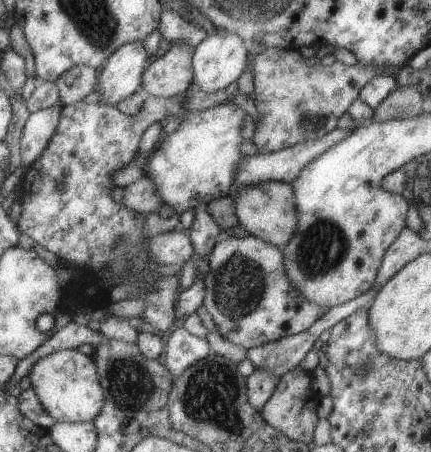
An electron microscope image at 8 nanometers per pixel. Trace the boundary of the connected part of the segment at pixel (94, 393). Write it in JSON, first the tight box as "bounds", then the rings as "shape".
{"bounds":[28,349,103,422],"shape":[[[61,349],[37,359],[28,373],[30,387],[35,391],[41,407],[55,422],[90,422],[103,407],[103,389],[91,356],[78,349]]]}

